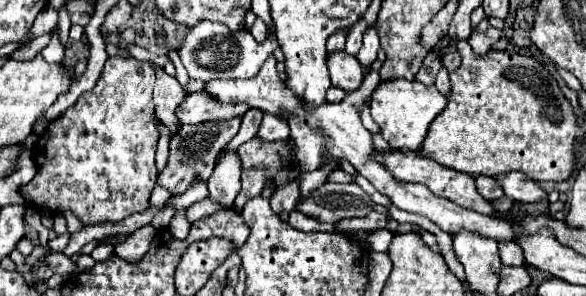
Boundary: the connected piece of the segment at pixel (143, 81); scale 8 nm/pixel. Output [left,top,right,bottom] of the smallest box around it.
[22,58,158,226]

